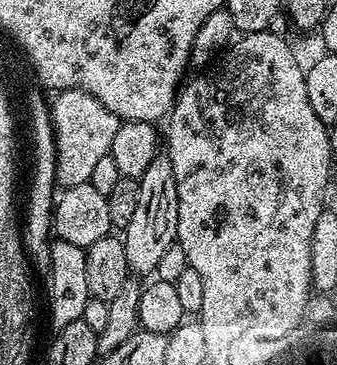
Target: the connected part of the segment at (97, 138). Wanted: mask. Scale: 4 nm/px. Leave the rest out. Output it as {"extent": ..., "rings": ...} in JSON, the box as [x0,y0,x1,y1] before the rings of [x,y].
{"extent":[50,90,121,189],"rings":[[[65,90],[54,93],[50,101],[51,120],[55,124],[55,149],[57,150],[57,170],[55,178],[60,189],[69,186],[81,186],[88,183],[93,174],[93,169],[97,167],[100,158],[109,155],[113,146],[113,137],[117,135],[117,130],[121,123],[119,117],[114,116],[109,109],[101,106],[93,94],[85,94],[85,90]]]}

